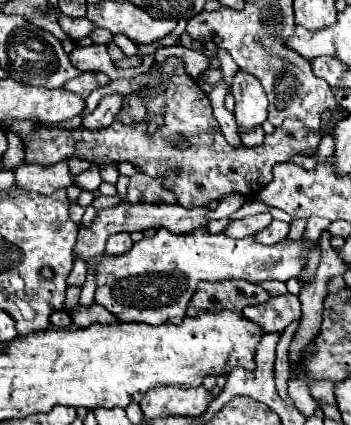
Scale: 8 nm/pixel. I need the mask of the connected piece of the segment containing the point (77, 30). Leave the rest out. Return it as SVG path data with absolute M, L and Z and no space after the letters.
M61 16L61 28L63 32L67 32L67 36L79 40L79 38L87 38L91 30L95 30L95 24L89 18L69 18L69 16Z

